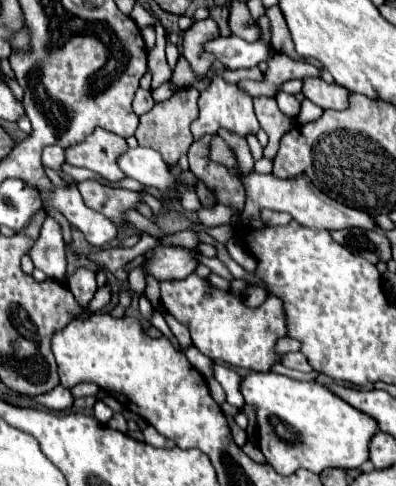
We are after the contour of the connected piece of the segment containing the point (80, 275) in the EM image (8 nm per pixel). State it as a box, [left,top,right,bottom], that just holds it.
[68,268,96,308]

